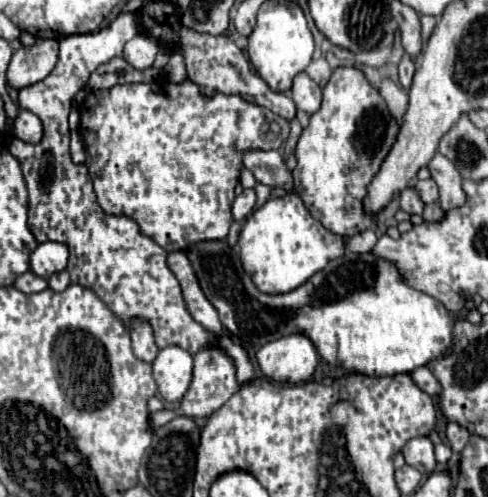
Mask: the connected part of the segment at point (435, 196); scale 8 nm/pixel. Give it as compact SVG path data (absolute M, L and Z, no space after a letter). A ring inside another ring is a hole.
M427 179L427 181L415 181L415 189L419 191L421 199L425 203L437 203L439 201L439 189L435 185L433 179Z

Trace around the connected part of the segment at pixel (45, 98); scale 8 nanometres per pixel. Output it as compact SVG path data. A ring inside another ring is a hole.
M137 13L119 15L99 33L69 35L61 39L59 61L55 69L39 83L23 87L17 97L19 109L35 113L43 121L43 139L37 145L9 141L9 151L21 161L21 169L29 191L29 227L39 243L59 241L69 247L71 283L93 289L101 301L125 323L131 317L145 317L155 333L157 347L177 345L195 355L205 345L219 345L227 351L237 367L239 383L253 379L253 365L247 351L233 343L229 337L215 337L207 333L187 311L179 281L167 267L167 251L151 237L143 235L139 225L125 215L105 213L95 197L91 177L85 165L75 165L69 155L69 127L67 117L71 111L73 95L87 85L89 75L101 65L119 57L123 45L137 35Z

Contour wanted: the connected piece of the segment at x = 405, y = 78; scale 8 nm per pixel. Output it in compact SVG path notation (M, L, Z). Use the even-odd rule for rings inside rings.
M403 55L401 63L399 63L399 83L401 83L405 89L411 85L413 73L415 73L415 63L411 61L409 55Z

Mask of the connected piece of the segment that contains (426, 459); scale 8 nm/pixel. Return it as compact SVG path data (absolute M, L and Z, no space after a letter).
M415 437L411 439L401 453L405 455L407 465L419 469L425 475L431 475L435 471L435 455L433 455L433 443L429 437Z

